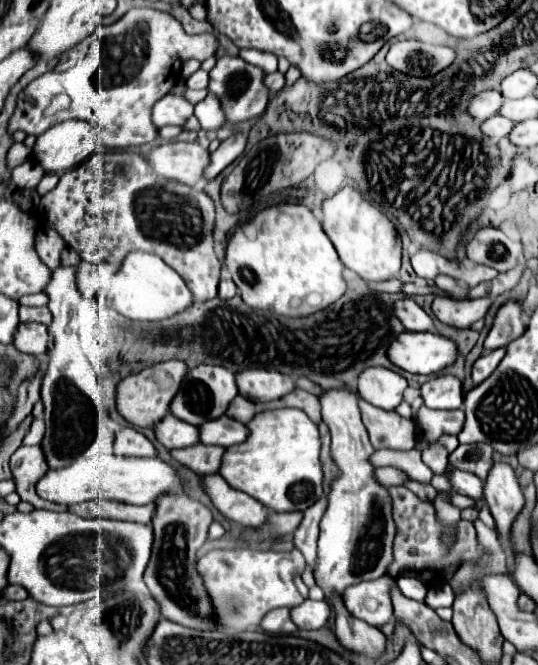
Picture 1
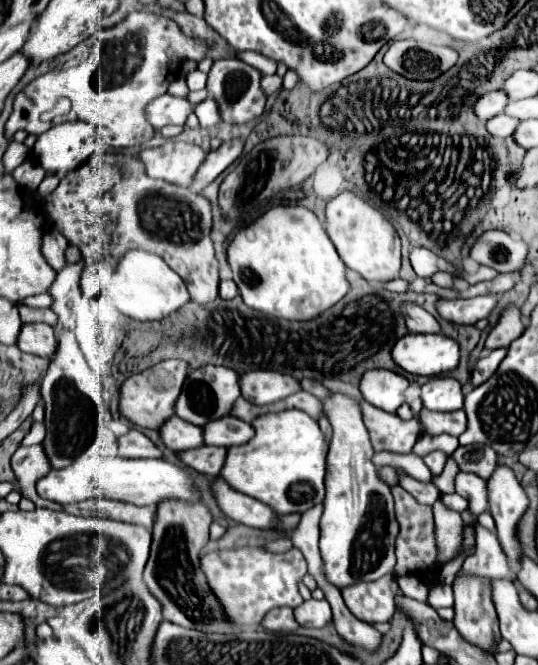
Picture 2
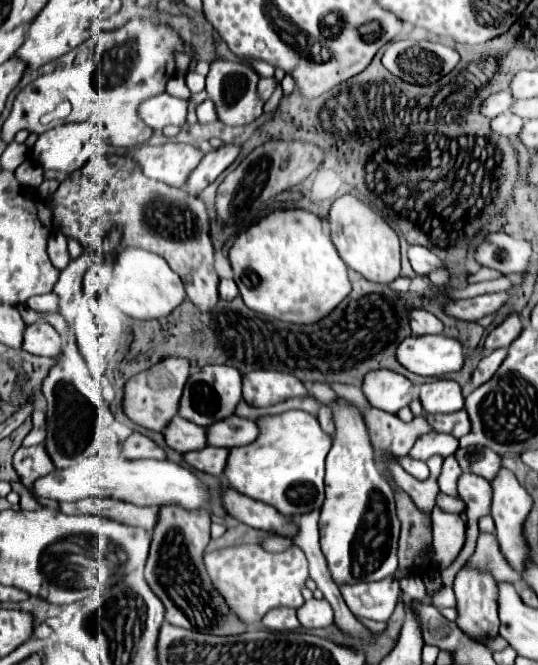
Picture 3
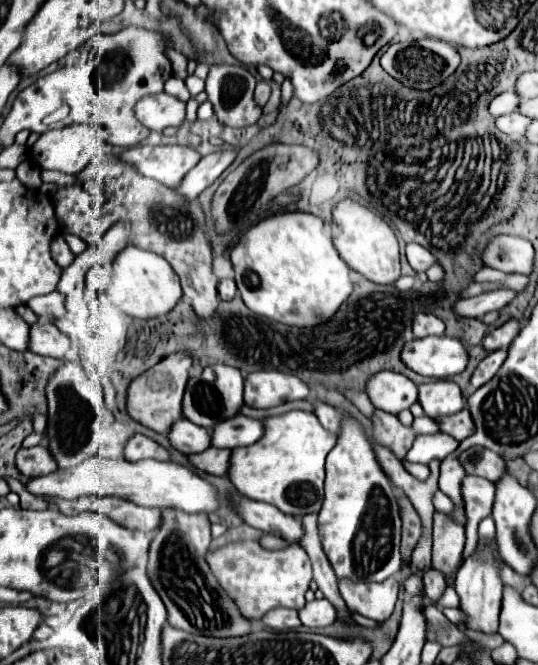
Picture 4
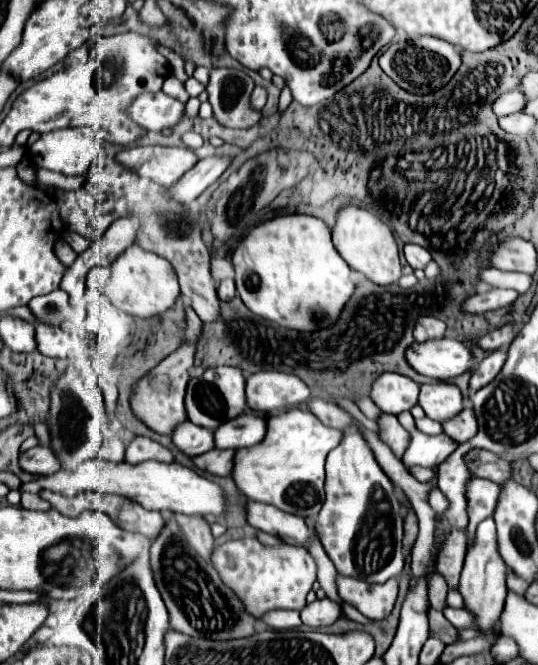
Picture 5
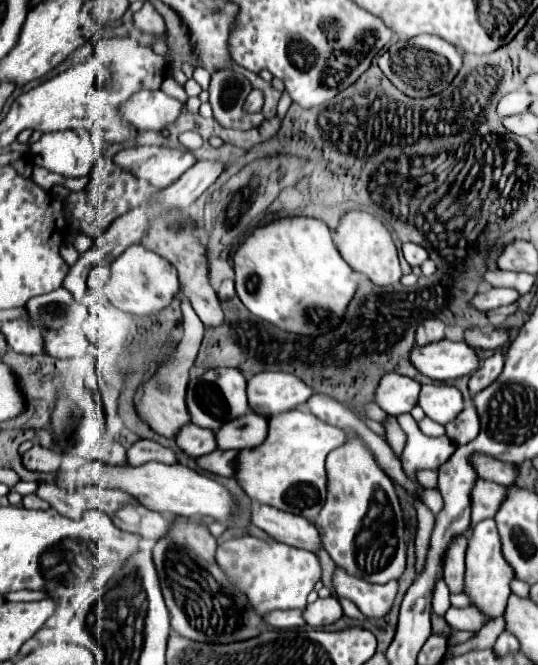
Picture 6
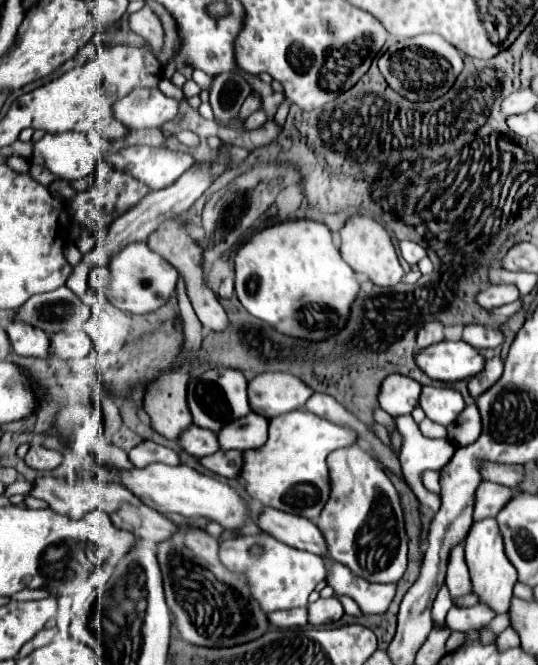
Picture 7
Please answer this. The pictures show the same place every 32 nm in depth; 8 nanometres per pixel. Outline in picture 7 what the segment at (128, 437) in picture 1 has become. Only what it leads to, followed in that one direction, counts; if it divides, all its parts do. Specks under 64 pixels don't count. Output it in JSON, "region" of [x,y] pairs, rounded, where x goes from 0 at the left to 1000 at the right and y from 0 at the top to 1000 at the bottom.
{"region":[[[275,662],[249,671],[238,680],[238,689],[253,704],[268,704],[268,701],[275,701],[283,695],[301,695],[301,698],[316,698],[316,701],[335,698],[335,689],[331,689],[331,683],[323,677],[305,674],[305,671],[290,668],[290,665],[275,665]]]}

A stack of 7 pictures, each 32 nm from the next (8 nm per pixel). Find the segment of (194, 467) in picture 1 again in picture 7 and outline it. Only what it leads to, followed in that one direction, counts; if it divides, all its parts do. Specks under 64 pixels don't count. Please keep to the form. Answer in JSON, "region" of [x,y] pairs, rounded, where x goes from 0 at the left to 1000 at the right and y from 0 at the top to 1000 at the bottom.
{"region":[[[405,677],[394,686],[379,686],[372,689],[372,698],[416,719],[442,719],[446,704],[450,704],[450,680],[416,680]]]}

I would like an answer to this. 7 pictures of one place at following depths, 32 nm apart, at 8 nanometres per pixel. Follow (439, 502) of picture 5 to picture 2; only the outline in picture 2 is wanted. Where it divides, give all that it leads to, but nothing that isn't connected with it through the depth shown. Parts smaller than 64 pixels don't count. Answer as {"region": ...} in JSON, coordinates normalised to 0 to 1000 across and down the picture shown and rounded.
{"region":[[[848,743],[822,746],[822,755],[825,755],[833,764],[840,764],[840,767],[851,767],[851,770],[859,770],[859,767],[866,767],[866,764],[870,764],[870,752],[862,752],[862,749],[848,746]]]}

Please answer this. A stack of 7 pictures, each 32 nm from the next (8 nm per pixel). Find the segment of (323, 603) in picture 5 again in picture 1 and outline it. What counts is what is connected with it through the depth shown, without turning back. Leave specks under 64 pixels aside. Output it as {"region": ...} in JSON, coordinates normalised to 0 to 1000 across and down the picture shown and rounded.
{"region":[[[565,902],[558,911],[539,917],[543,935],[554,938],[558,947],[591,947],[610,935],[613,914],[602,908],[602,902]]]}

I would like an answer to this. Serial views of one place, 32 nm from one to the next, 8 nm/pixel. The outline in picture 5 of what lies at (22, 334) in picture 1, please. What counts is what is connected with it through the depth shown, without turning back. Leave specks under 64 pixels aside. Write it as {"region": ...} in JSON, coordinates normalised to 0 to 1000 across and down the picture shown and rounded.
{"region":[[[67,487],[67,517],[67,529],[97,538],[126,538],[160,523],[149,508],[138,508],[112,493],[93,493],[93,487]]]}

